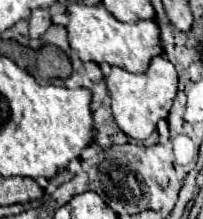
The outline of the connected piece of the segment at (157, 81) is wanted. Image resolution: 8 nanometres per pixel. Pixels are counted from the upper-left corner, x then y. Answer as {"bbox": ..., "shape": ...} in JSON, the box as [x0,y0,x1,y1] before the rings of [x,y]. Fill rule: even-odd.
{"bbox":[104,54,178,140],"shape":[[[158,54],[156,58],[152,58],[152,62],[148,64],[148,70],[144,74],[132,74],[124,68],[112,66],[110,74],[104,80],[106,80],[108,92],[112,98],[114,120],[120,126],[120,130],[134,140],[148,138],[152,134],[152,130],[156,128],[156,122],[160,118],[168,116],[168,110],[170,110],[172,100],[178,90],[176,88],[178,86],[176,68],[172,66],[172,62],[168,62],[168,58],[164,54]]]}

